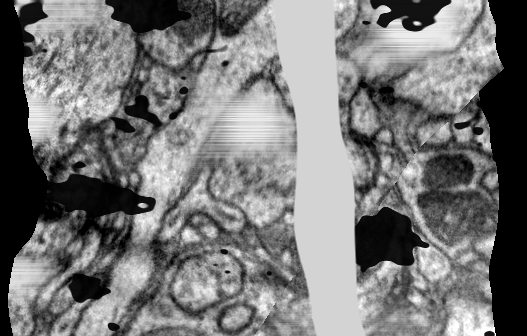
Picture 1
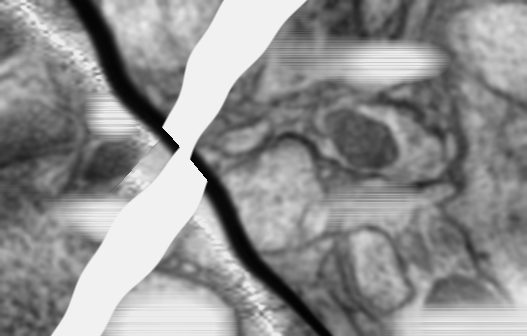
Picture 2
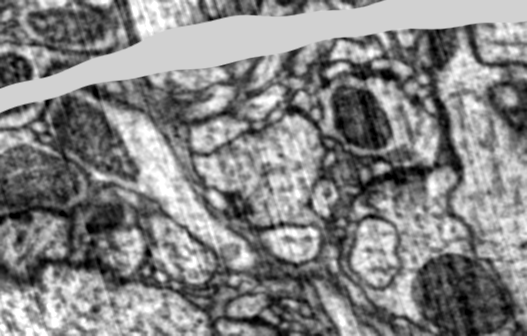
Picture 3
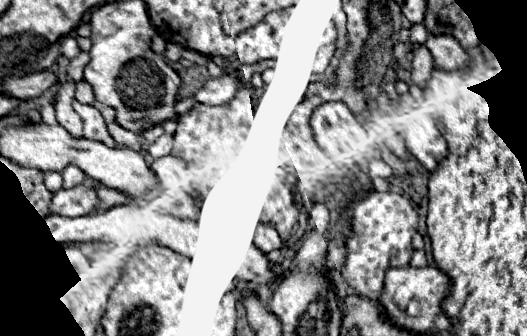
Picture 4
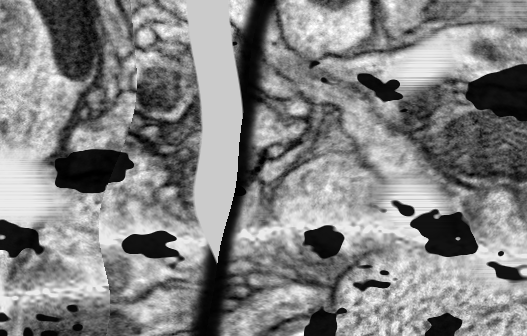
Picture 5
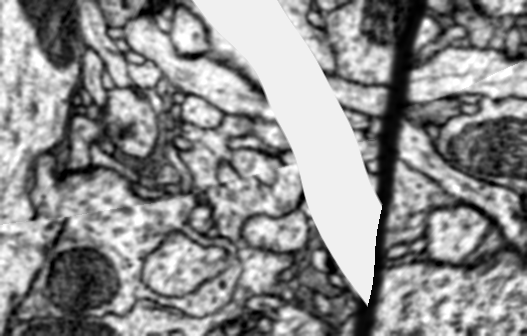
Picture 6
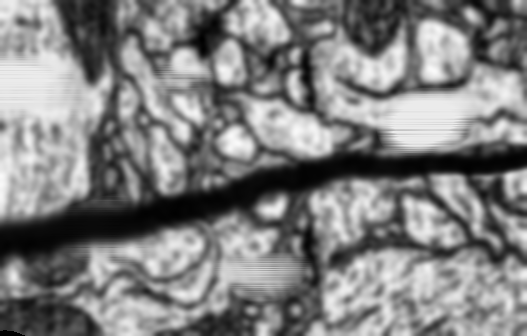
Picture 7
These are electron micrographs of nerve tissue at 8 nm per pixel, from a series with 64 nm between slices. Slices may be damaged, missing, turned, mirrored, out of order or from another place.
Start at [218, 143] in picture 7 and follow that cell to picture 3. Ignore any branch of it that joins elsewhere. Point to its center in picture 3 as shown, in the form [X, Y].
[253, 110]

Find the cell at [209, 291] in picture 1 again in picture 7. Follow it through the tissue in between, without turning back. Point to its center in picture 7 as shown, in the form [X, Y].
[157, 248]

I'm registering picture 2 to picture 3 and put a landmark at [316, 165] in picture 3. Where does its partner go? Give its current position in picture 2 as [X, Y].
[310, 184]

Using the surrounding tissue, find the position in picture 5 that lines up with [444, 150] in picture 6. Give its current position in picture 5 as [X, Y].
[422, 143]

